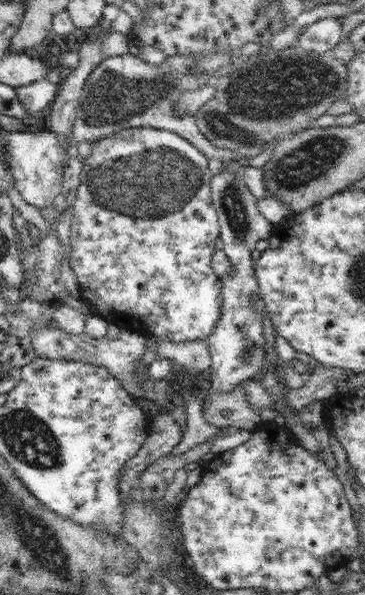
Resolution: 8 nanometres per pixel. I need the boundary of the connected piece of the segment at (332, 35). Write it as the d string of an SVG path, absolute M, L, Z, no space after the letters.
M319 19L317 23L305 27L303 35L297 37L297 41L293 43L297 49L303 51L311 51L317 55L323 55L327 51L333 51L335 45L339 45L341 41L341 21L343 19Z

